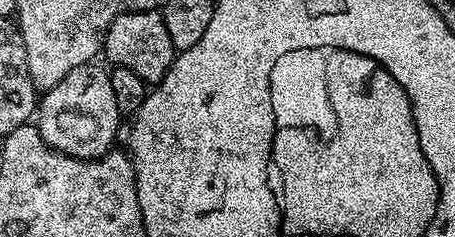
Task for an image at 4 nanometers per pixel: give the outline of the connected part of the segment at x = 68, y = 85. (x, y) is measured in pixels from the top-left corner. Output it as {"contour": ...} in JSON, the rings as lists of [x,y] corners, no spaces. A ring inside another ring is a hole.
{"contour":[[[91,62],[71,69],[71,73],[67,73],[59,85],[44,92],[36,104],[35,126],[43,141],[59,153],[76,159],[97,159],[114,150],[113,138],[117,135],[117,126],[123,122],[122,113],[115,105],[109,71],[97,66]]]}

